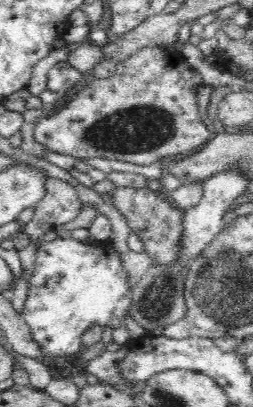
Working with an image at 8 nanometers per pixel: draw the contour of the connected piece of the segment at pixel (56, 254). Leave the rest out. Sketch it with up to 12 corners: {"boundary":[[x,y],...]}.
{"boundary":[[109,239],[36,253],[23,320],[51,357],[126,328],[132,287]]}

